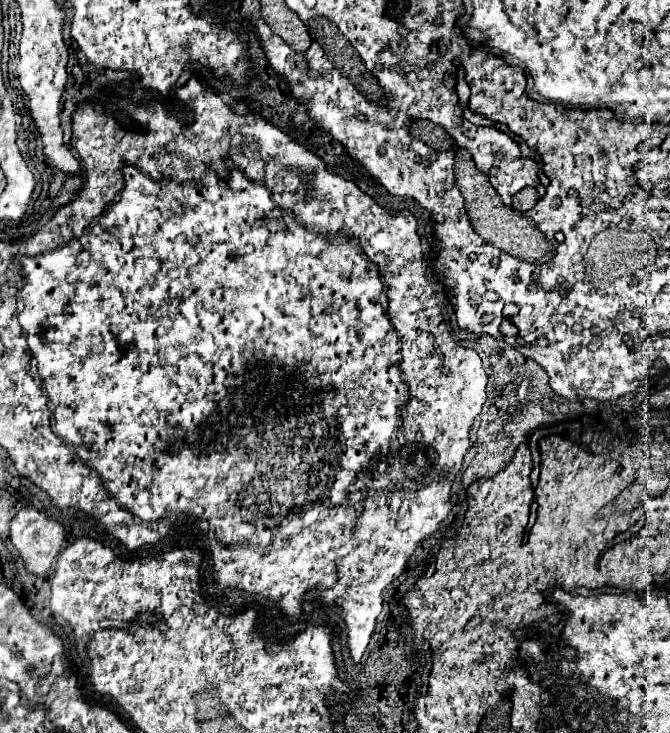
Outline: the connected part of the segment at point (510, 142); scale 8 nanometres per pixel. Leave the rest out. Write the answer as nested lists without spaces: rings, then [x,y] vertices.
[[[472,125],[472,133],[466,133],[466,139],[468,139],[466,149],[472,155],[476,169],[480,169],[490,179],[490,185],[496,189],[496,193],[502,197],[506,205],[510,205],[510,197],[518,193],[522,187],[538,185],[538,169],[542,169],[542,165],[538,165],[530,157],[524,157],[520,145],[510,135],[502,133],[496,127],[484,127],[482,131],[482,127]]]

